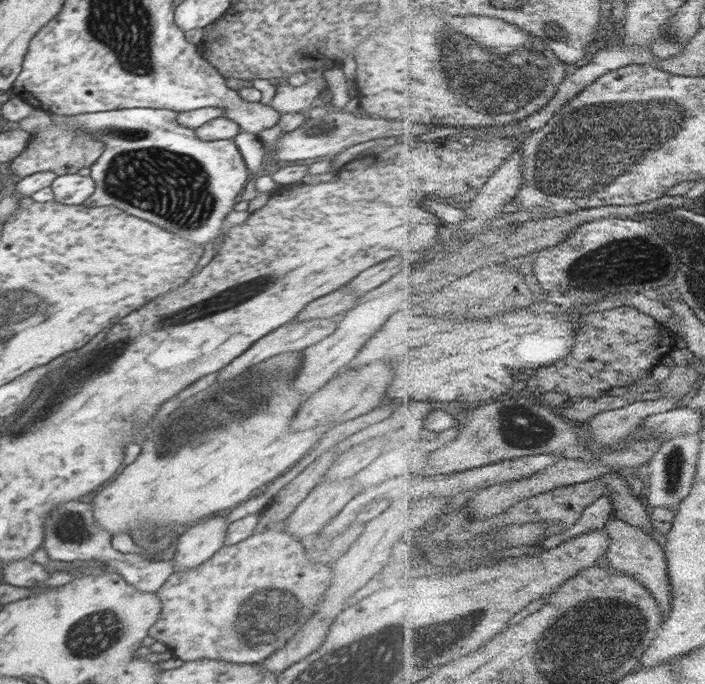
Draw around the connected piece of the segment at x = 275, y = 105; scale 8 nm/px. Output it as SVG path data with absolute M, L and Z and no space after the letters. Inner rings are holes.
M285 84L277 88L274 97L270 100L270 106L278 113L301 112L304 114L310 110L310 104L319 94L319 88L313 86L290 86Z

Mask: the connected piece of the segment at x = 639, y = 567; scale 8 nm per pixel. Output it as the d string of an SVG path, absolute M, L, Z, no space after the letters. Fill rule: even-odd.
M616 514L611 516L607 531L612 535L613 545L607 554L611 565L618 570L626 570L642 581L661 604L665 621L673 611L673 580L670 576L666 547L656 541L652 535L641 526L630 525Z

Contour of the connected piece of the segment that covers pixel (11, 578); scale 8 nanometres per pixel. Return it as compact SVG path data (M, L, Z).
M32 558L14 561L3 567L3 582L17 587L30 588L34 584L50 580L50 574L45 566L35 563Z

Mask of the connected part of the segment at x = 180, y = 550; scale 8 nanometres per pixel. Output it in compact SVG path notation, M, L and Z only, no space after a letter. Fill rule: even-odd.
M221 513L204 518L198 523L194 523L181 530L181 535L176 546L176 553L174 554L174 558L171 559L172 573L194 569L202 565L208 561L220 547L224 546L223 542L226 530L228 530L228 525L230 524L226 523L226 514L227 513Z

